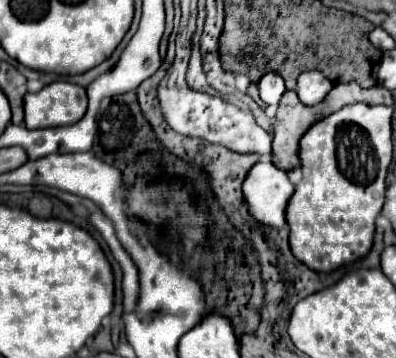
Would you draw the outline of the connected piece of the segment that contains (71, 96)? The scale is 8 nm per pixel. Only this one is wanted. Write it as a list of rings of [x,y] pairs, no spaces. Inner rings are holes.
[[[52,82],[40,92],[24,96],[24,126],[68,126],[84,116],[88,106],[86,90],[70,82]]]

